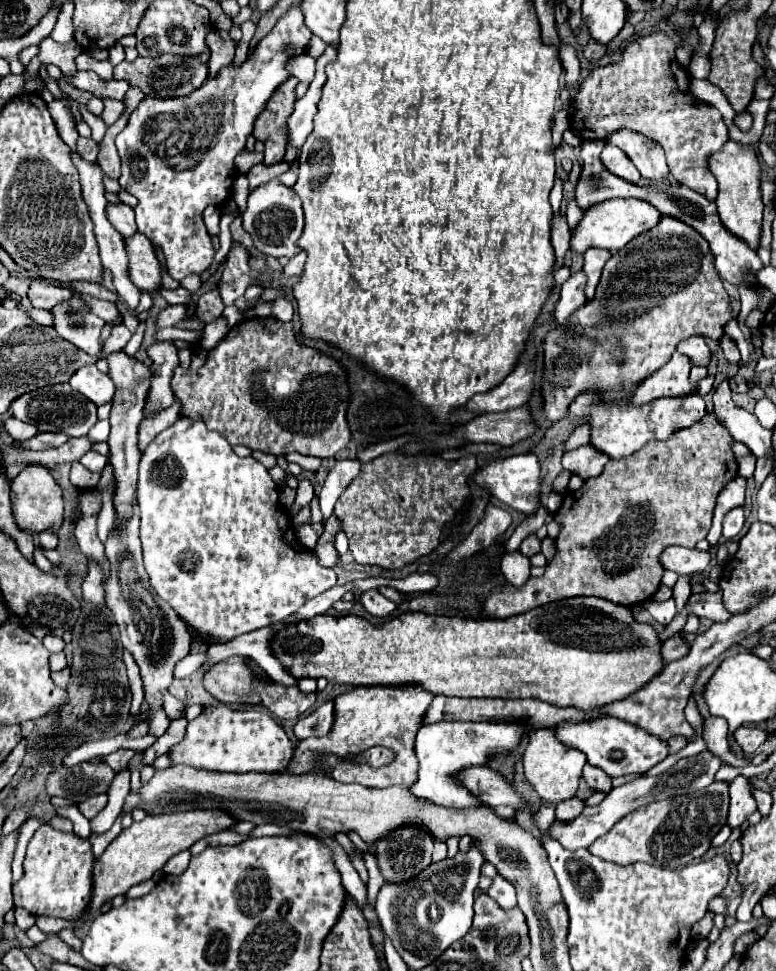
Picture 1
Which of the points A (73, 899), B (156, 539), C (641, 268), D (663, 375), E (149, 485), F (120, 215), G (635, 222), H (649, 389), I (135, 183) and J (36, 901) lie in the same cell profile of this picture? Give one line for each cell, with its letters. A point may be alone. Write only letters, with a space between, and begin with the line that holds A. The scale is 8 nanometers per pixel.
A J
B E
C
D H
F
G
I

